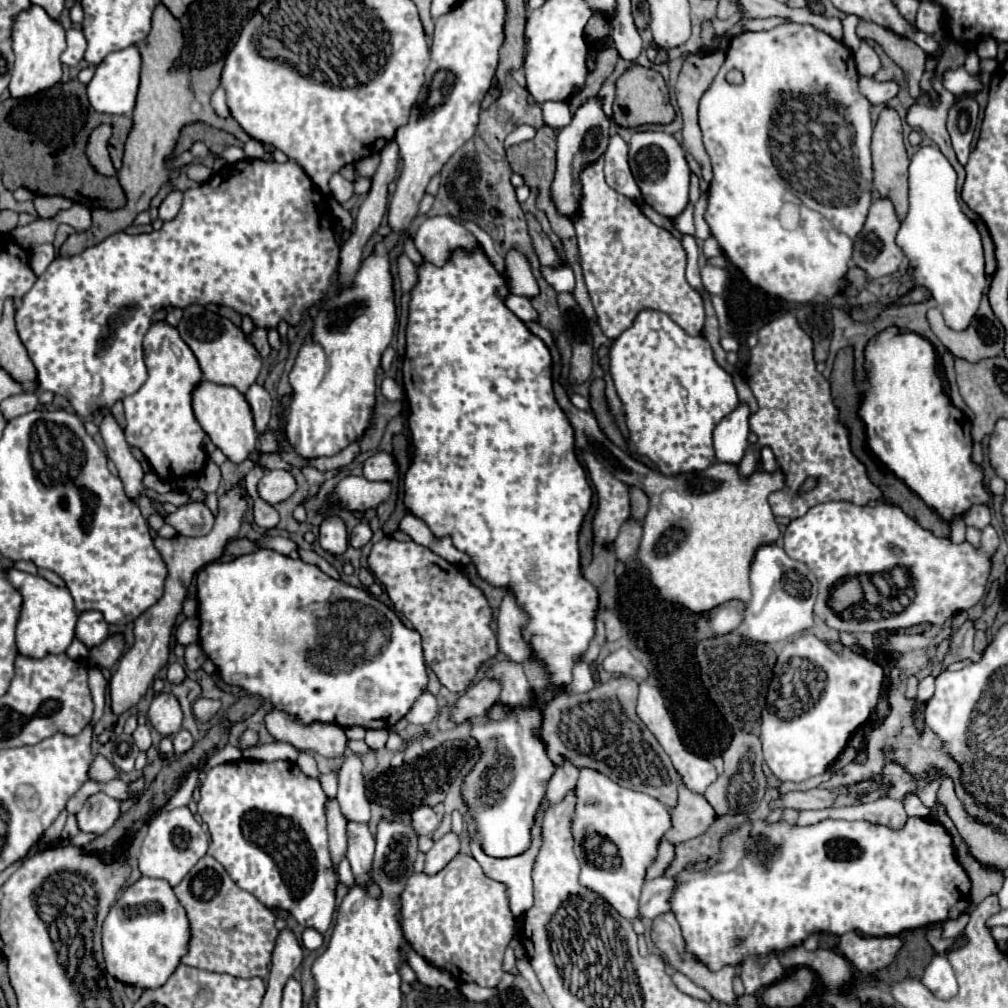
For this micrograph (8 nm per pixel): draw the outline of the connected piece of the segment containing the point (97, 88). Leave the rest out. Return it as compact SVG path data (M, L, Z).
M129 46L125 50L109 54L95 68L93 80L87 84L87 94L89 94L91 106L103 114L129 116L135 108L135 96L137 96L137 86L139 86L139 66L141 66L141 56L139 56L137 46Z

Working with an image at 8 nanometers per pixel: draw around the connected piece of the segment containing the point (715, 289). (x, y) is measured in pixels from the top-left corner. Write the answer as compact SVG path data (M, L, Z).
M705 264L701 268L701 278L703 278L705 290L709 294L723 294L725 282L727 282L727 270L725 268L717 268L717 266Z

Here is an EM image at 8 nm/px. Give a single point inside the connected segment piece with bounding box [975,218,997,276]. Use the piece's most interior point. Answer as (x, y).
(990, 263)

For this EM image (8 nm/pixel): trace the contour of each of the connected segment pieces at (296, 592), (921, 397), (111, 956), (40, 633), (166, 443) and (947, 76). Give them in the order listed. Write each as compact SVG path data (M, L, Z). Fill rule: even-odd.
M255 550L231 562L211 562L197 574L197 600L201 622L199 644L217 666L223 682L247 694L261 696L275 710L289 714L291 720L299 724L325 722L343 728L391 728L411 710L415 698L427 688L421 636L409 630L397 614L377 598L329 578L317 566L305 564L301 558L293 560L275 550ZM313 622L317 622L317 640L309 652L309 662L327 674L305 666L305 658L301 658L305 646L313 642Z
M893 326L879 332L867 344L865 366L869 390L865 392L859 414L867 428L869 448L881 458L881 462L945 520L949 520L949 514L965 514L965 510L973 504L987 504L989 494L983 486L981 466L971 462L971 424L965 414L951 404L941 388L941 380L937 376L937 354L933 346L917 334L899 334Z
M141 876L135 884L123 888L103 922L103 956L107 972L123 984L139 988L163 986L169 974L173 974L173 970L179 966L181 954L185 954L187 944L189 944L189 920L185 918L185 908L177 902L173 888L165 880Z
M15 568L7 572L7 580L23 598L21 614L15 630L15 642L17 642L19 654L29 658L43 658L47 654L65 652L71 640L75 638L75 624L77 624L77 612L73 608L73 598L69 590L57 588L41 576L33 576Z
M163 322L151 324L143 340L145 364L149 370L147 382L131 396L123 398L127 428L125 436L129 446L139 448L151 462L155 474L163 480L179 476L199 476L205 466L203 438L205 432L193 416L191 392L201 382L201 368L191 348L181 340L175 326Z
M955 68L943 74L943 86L953 94L961 94L969 90L979 90L981 82L979 76L971 76L965 68Z

